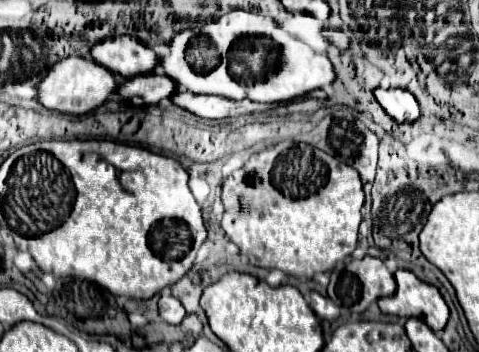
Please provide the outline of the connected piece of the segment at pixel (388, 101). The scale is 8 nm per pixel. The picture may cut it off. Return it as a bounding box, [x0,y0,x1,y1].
[373,89,419,123]

